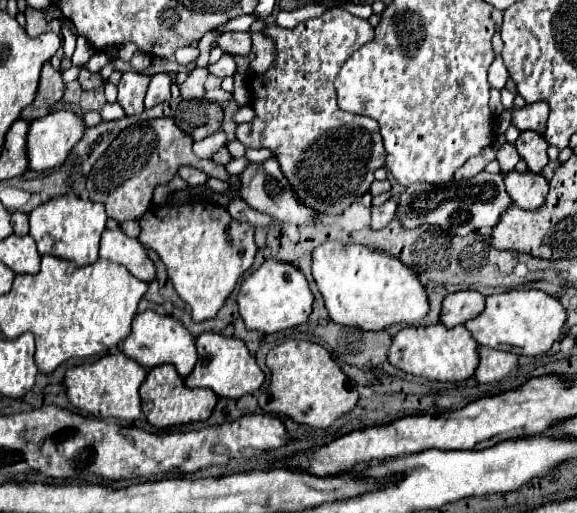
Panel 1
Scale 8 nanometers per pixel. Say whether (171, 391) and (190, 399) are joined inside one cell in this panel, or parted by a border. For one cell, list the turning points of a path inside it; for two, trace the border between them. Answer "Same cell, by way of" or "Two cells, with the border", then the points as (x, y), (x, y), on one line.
Same cell, by way of (180, 397)

